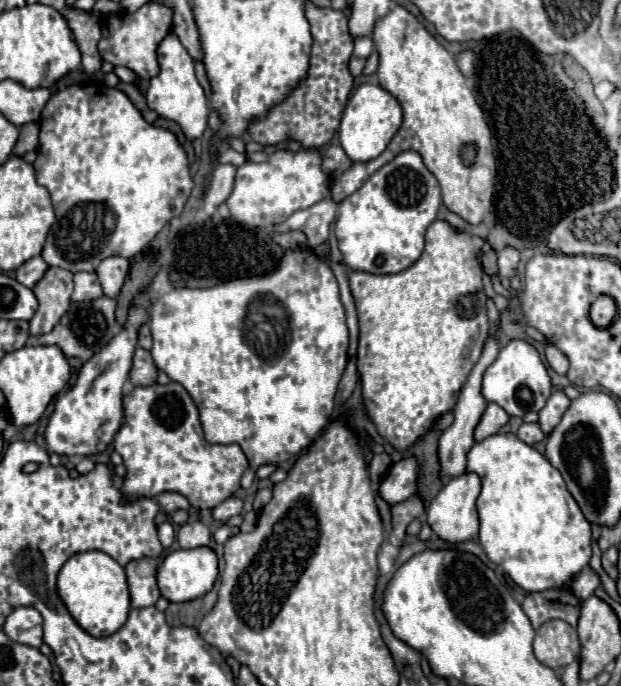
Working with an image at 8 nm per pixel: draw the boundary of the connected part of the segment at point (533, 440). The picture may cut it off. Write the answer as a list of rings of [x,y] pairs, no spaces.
[[[522,424],[522,426],[518,428],[518,438],[520,438],[522,442],[534,446],[534,444],[542,442],[546,436],[544,436],[544,432],[540,430],[538,424]]]

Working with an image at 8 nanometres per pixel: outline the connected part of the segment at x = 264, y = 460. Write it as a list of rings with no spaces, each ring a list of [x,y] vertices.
[[[288,250],[286,256],[282,258],[280,266],[258,278],[242,278],[242,280],[232,280],[214,288],[174,288],[172,292],[164,294],[160,300],[152,304],[150,310],[150,330],[152,330],[152,360],[158,370],[166,372],[170,380],[182,384],[192,400],[196,402],[200,410],[200,420],[204,426],[204,436],[208,442],[214,444],[240,444],[244,454],[250,460],[250,470],[242,476],[242,488],[250,488],[254,478],[256,478],[256,468],[262,464],[278,464],[284,466],[290,462],[300,450],[310,446],[310,442],[316,438],[316,434],[328,424],[330,414],[334,410],[334,394],[338,388],[338,382],[342,378],[342,372],[346,368],[346,350],[348,350],[348,328],[346,328],[346,314],[344,306],[340,300],[340,290],[338,282],[334,278],[332,268],[322,262],[312,250]]]

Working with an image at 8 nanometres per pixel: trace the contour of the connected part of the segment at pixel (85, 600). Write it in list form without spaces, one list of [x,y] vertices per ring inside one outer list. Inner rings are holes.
[[[80,552],[68,558],[58,572],[58,596],[70,616],[90,636],[110,636],[124,626],[130,612],[130,594],[124,568],[104,552]]]

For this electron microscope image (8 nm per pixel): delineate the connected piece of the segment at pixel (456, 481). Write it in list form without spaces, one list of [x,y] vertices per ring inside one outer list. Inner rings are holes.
[[[464,472],[456,478],[450,478],[440,494],[430,502],[428,506],[428,524],[432,530],[446,542],[464,542],[464,540],[476,540],[478,538],[478,512],[476,512],[476,500],[480,494],[482,482],[474,472]]]

